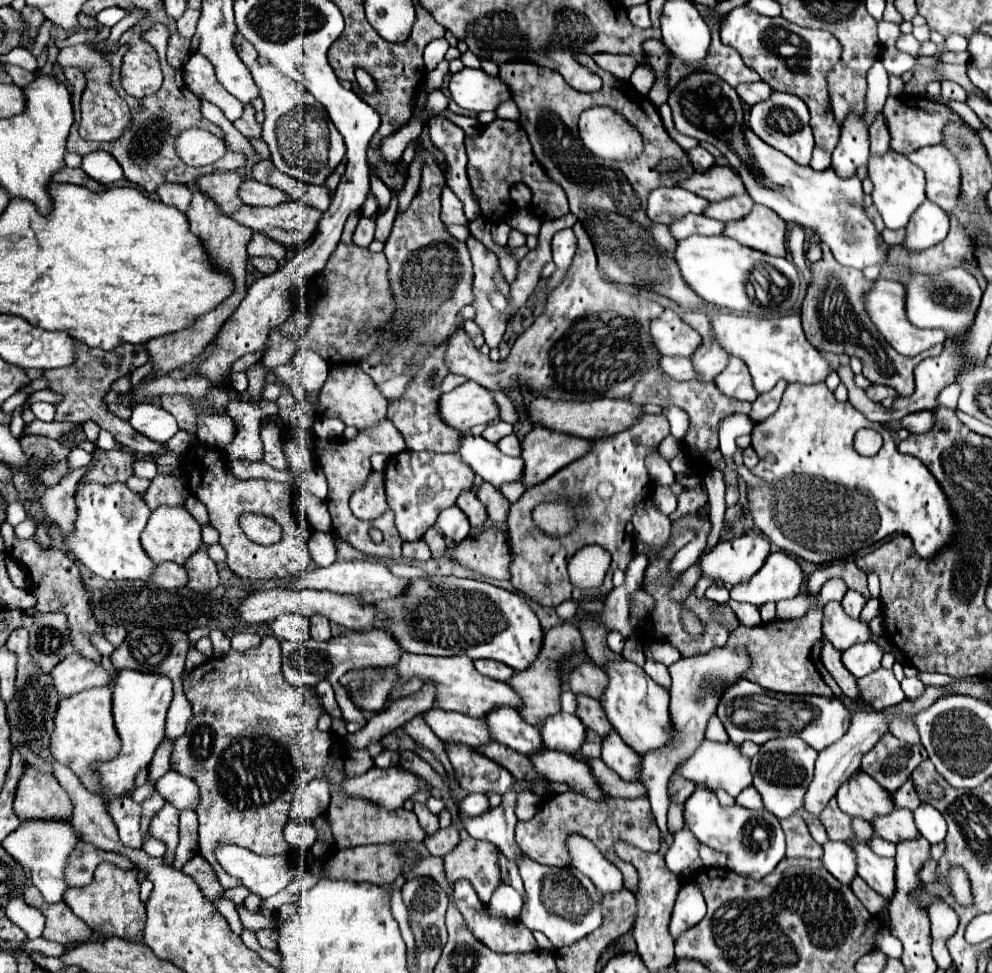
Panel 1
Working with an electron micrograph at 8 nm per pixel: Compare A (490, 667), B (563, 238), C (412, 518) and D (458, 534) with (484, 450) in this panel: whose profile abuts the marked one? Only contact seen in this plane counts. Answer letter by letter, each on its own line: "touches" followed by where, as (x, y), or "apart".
A: apart
B: apart
C: touches (465, 462)
D: apart

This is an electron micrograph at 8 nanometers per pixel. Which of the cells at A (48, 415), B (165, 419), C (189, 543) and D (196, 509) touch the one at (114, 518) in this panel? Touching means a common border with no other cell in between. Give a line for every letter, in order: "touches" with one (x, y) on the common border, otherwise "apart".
A: apart
B: apart
C: touches (141, 542)
D: apart

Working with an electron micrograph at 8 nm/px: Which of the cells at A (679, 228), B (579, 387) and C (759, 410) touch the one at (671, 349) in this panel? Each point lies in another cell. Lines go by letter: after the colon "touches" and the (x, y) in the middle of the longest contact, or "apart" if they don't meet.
A: apart
B: touches (650, 335)
C: apart

